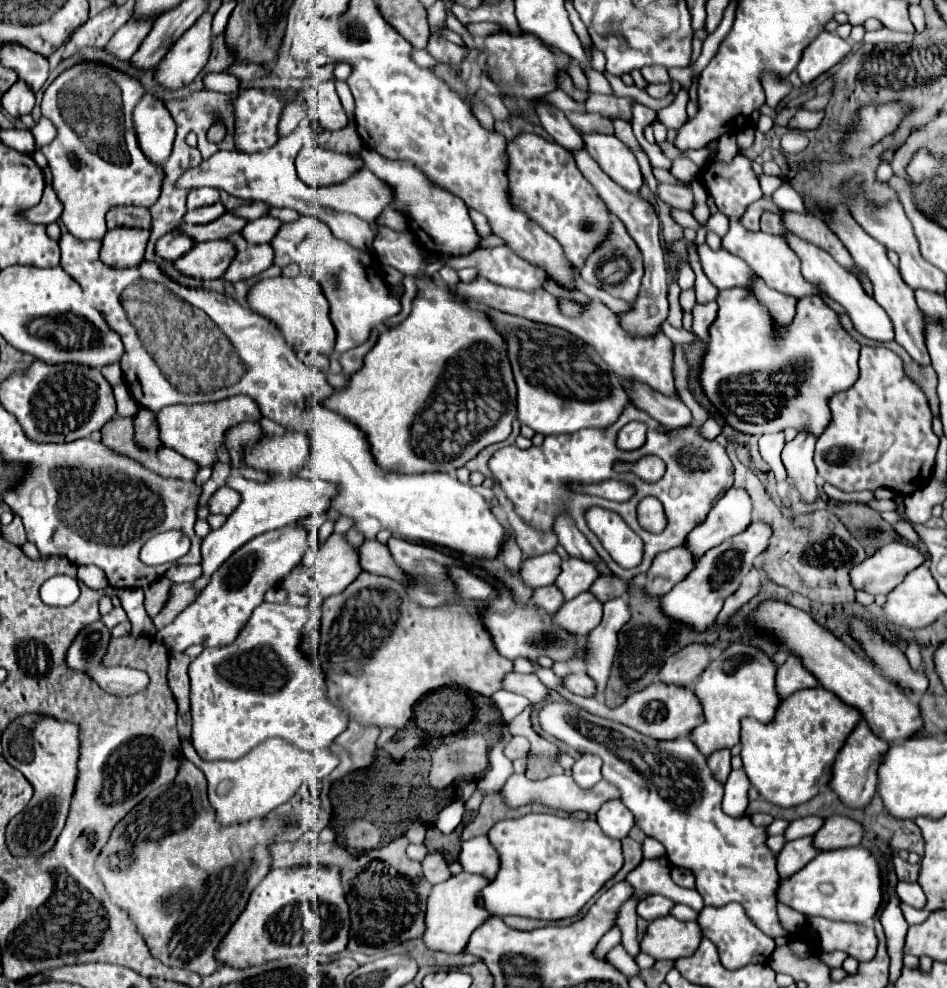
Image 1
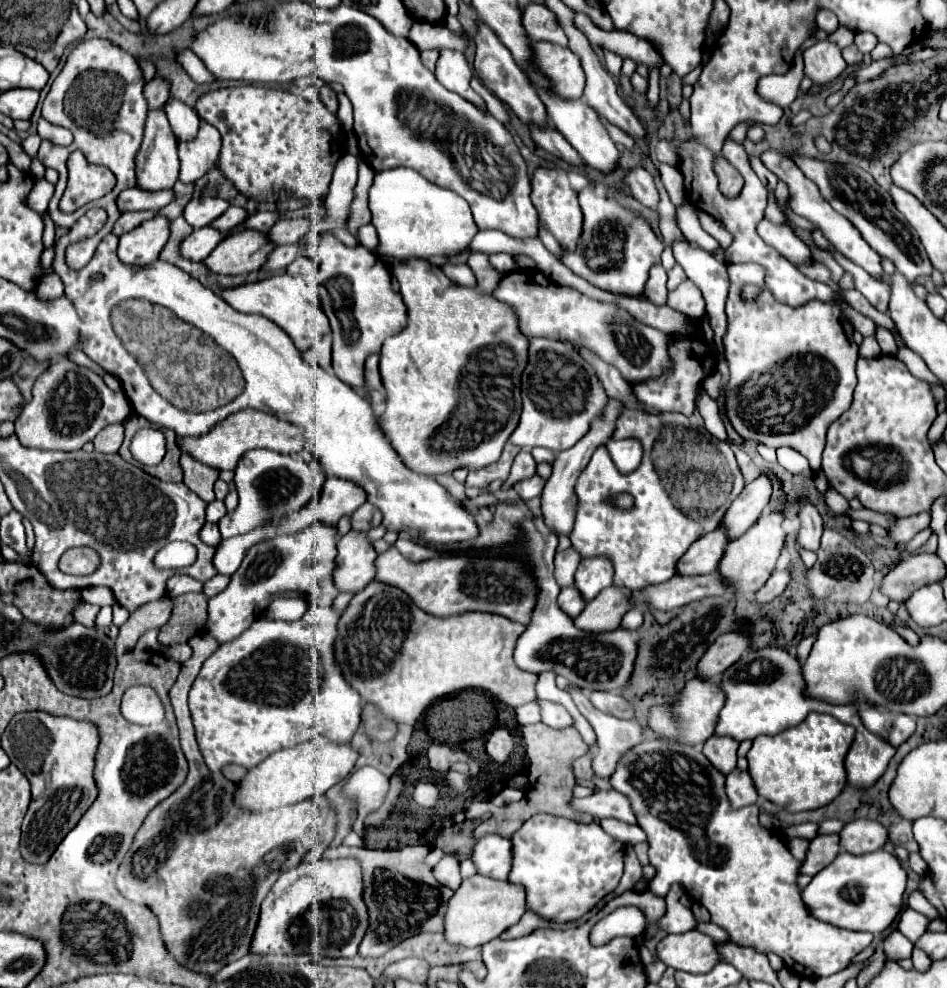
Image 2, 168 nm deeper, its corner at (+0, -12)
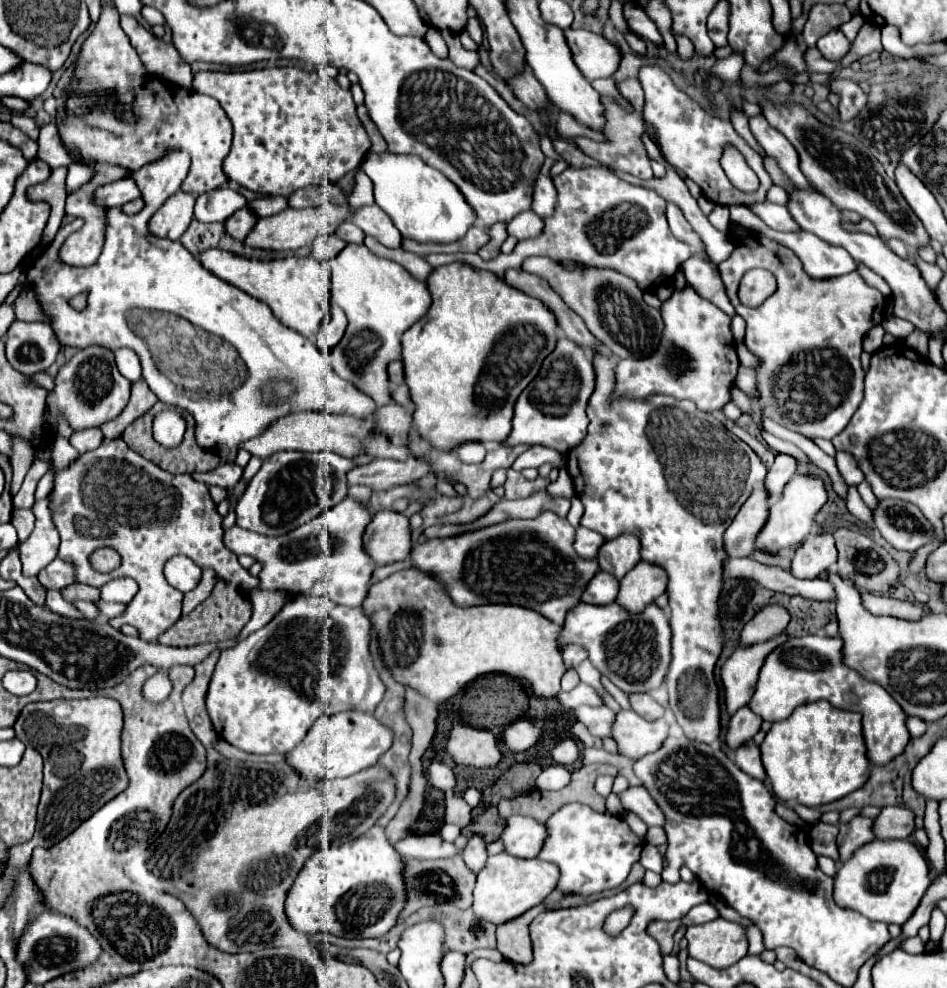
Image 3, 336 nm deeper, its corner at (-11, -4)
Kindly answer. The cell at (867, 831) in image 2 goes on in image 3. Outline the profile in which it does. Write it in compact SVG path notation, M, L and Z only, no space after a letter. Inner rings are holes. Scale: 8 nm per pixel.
M887 806L875 818L873 832L879 840L885 838L909 838L915 830L915 814L909 808Z

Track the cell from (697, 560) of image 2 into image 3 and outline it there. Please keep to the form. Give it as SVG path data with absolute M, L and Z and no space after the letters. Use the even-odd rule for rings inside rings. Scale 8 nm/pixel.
M757 484L725 532L725 552L729 556L749 556L755 550L757 534L769 516L769 498L765 484Z

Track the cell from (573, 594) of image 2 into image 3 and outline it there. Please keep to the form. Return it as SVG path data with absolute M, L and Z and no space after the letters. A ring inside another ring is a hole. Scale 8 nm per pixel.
M597 572L595 578L587 584L585 592L583 592L583 602L587 604L611 604L617 598L619 592L619 580L609 576L609 572Z

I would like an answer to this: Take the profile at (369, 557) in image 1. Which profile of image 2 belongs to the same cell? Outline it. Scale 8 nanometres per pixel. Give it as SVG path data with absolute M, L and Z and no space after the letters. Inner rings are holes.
M392 546L376 558L376 580L400 588L418 608L442 618L464 614L468 610L480 610L528 624L530 612L536 604L536 584L526 574L526 566L502 558L456 556L410 562L404 560Z

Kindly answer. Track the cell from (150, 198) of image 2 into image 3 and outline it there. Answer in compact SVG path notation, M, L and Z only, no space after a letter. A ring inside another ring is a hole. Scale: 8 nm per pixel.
M125 178L125 180L99 186L99 190L95 190L95 204L101 208L113 208L113 206L123 206L129 200L135 200L139 196L141 194L135 180Z

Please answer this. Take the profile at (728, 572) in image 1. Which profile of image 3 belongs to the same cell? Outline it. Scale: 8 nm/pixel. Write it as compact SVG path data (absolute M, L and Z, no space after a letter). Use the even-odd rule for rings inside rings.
M795 474L791 482L785 486L779 502L771 506L771 516L757 536L757 544L767 552L791 552L811 530L815 514L827 502L827 488L819 476L811 474Z

